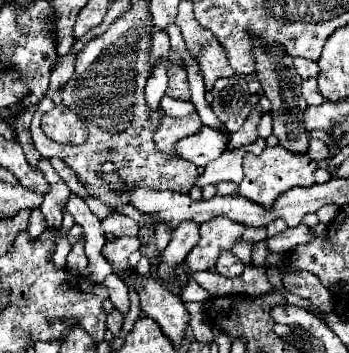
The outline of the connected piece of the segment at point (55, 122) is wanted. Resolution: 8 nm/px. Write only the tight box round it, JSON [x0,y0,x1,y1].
[41,105,87,145]

